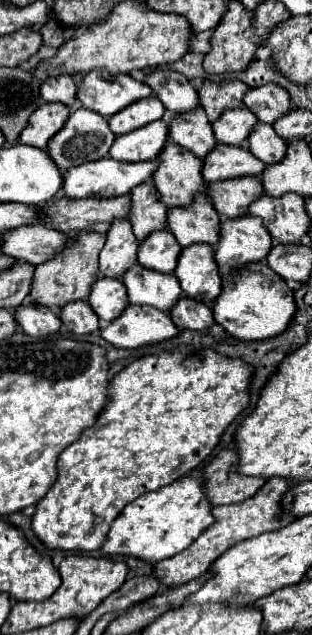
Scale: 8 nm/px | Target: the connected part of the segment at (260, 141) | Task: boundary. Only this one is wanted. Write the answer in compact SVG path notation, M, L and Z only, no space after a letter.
M258 123L254 127L254 131L248 137L246 147L250 149L250 153L254 157L258 157L260 161L264 161L266 165L274 165L278 161L282 161L282 157L286 155L286 141L282 137L278 137L272 129L272 125L266 123Z

